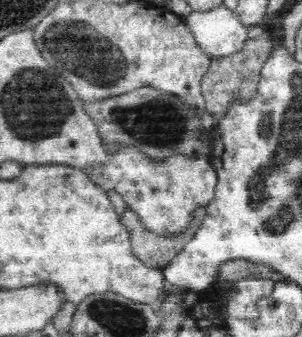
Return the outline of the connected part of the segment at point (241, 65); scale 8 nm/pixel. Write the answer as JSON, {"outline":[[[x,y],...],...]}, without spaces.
{"outline":[[[264,31],[256,38],[246,39],[244,46],[238,52],[233,52],[228,56],[211,58],[210,68],[207,68],[206,74],[201,80],[201,91],[205,98],[205,111],[213,114],[218,123],[222,122],[222,118],[226,116],[226,112],[234,100],[250,102],[256,96],[262,66],[268,60],[272,50],[274,50],[272,36]]]}

